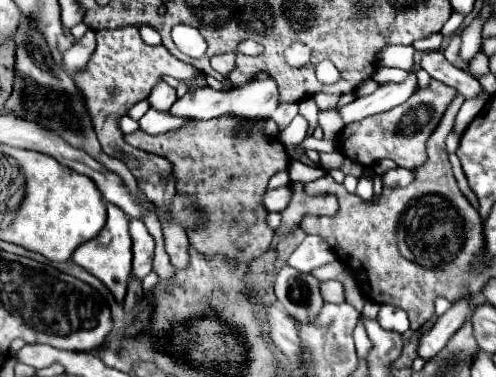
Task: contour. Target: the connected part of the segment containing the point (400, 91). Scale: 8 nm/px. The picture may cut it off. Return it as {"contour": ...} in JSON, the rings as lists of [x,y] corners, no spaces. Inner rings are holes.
{"contour":[[[409,71],[405,81],[383,83],[383,85],[379,85],[379,89],[373,95],[355,99],[353,103],[339,109],[339,113],[345,123],[353,123],[353,121],[359,121],[361,117],[389,111],[389,109],[405,103],[415,89],[417,89],[417,75],[415,75],[415,71]]]}

